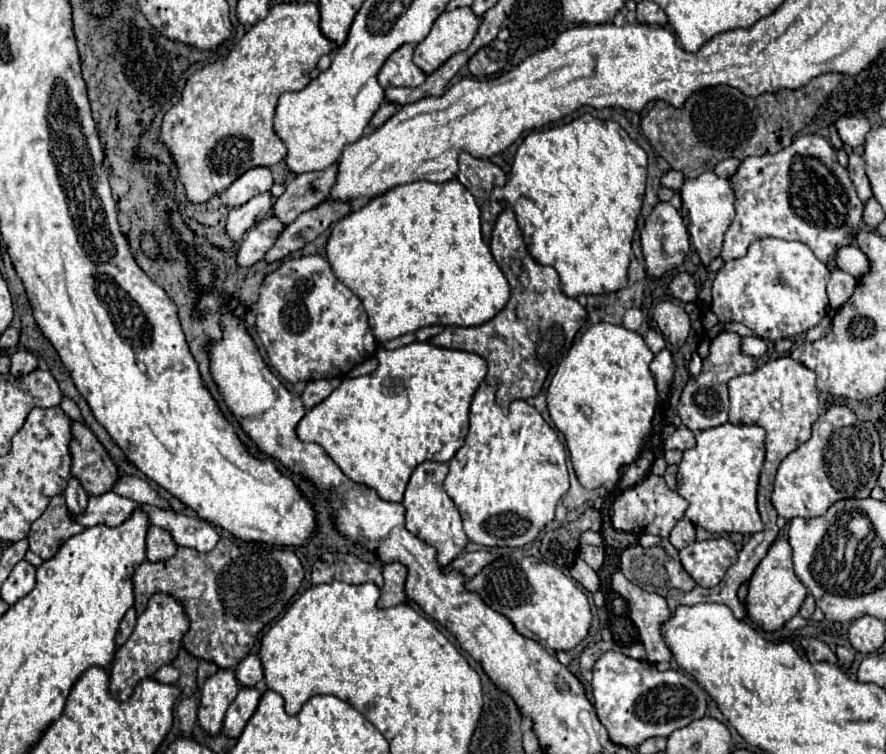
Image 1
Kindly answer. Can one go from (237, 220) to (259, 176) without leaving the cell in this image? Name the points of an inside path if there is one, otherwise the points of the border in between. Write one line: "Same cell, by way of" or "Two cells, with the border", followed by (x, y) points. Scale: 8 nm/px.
Two cells, with the border (230, 209), (244, 205), (244, 203), (247, 203), (252, 197), (260, 193), (270, 191)

